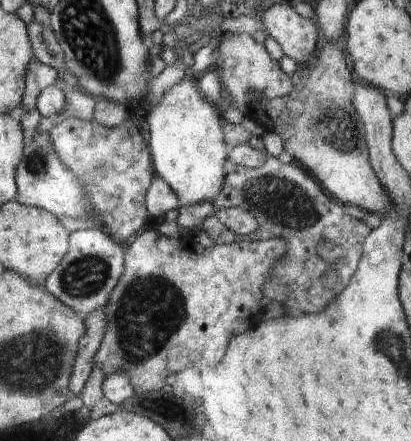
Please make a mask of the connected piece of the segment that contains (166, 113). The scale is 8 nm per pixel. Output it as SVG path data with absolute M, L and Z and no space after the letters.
M182 79L168 90L161 103L148 108L150 139L147 145L152 171L172 189L180 207L213 202L220 194L229 170L228 148L219 121L220 112L208 104L196 82L197 79Z

